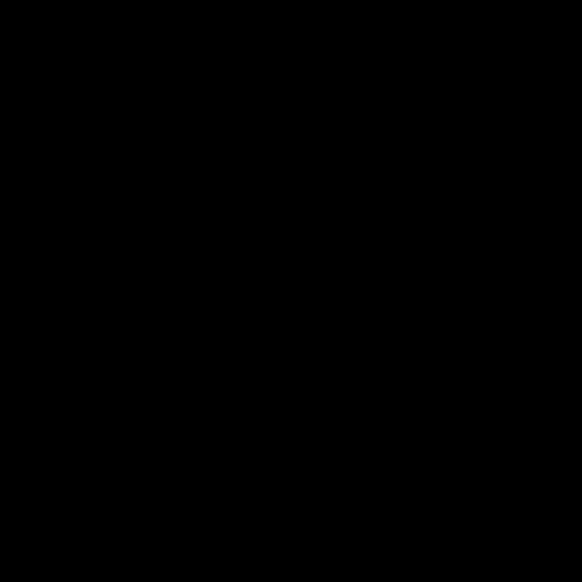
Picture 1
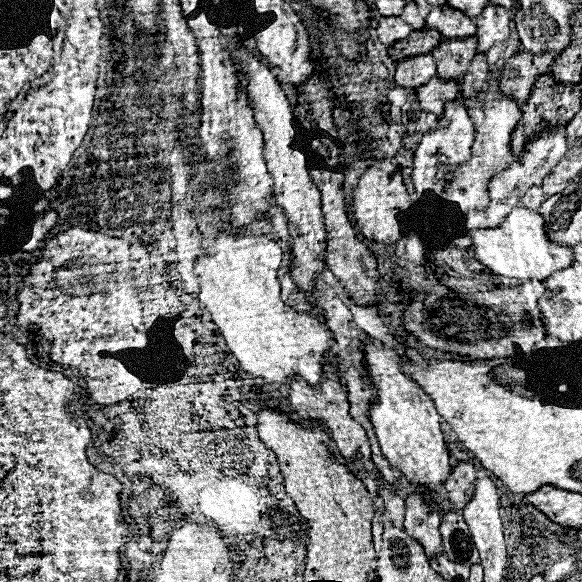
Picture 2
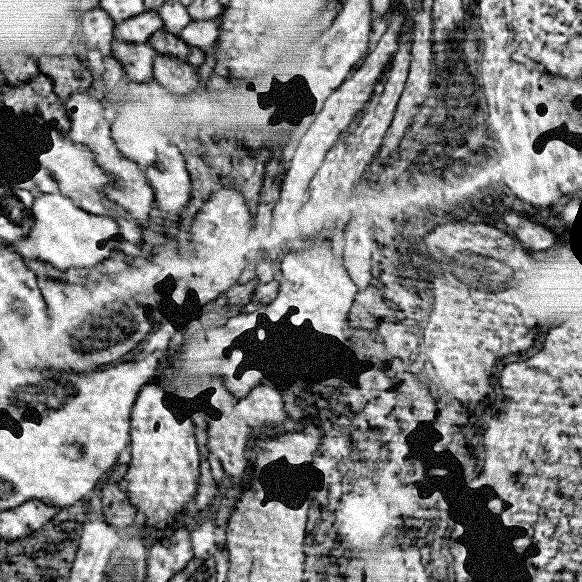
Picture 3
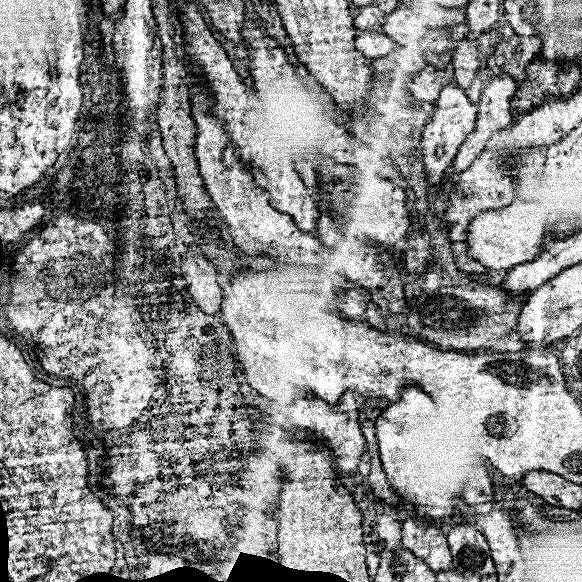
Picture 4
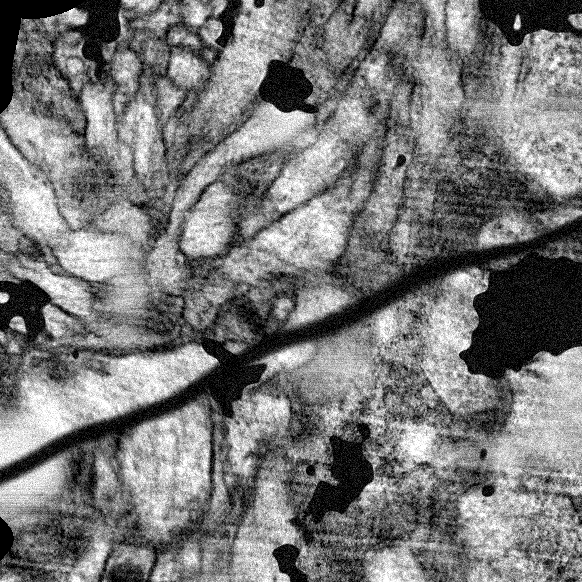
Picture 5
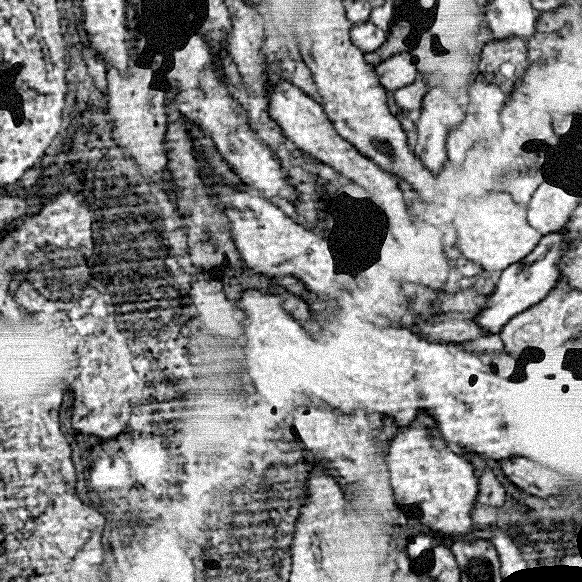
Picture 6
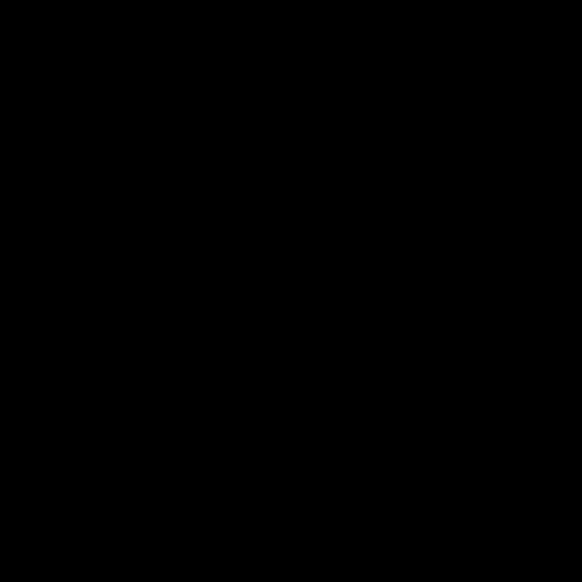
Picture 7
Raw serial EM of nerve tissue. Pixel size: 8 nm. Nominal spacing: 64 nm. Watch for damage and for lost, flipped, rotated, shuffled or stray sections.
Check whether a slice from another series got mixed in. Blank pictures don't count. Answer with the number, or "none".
none

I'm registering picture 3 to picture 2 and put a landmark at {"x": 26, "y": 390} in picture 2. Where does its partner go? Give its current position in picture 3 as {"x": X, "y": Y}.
{"x": 542, "y": 380}

